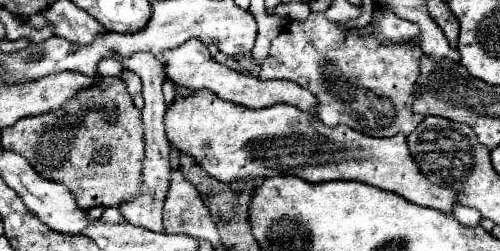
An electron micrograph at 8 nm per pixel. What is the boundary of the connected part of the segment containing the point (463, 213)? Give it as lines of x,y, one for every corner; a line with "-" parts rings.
457,204
457,206
453,206
453,218
459,220
461,224
465,224
465,226
477,226
479,220
481,220
481,214
473,208

